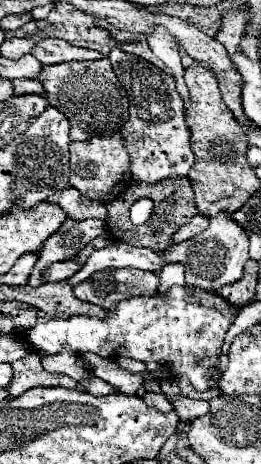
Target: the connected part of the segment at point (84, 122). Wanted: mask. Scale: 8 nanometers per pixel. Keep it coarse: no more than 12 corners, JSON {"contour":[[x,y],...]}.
{"contour":[[108,59],[46,65],[70,137],[112,137],[128,97]]}

